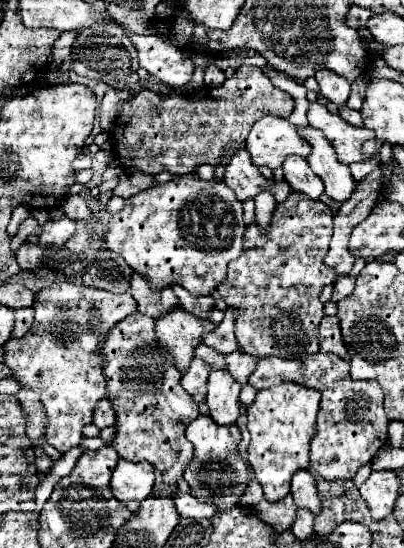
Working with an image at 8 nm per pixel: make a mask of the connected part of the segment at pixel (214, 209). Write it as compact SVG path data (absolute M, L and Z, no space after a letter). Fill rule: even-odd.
M185 174L173 176L169 182L157 184L151 190L143 190L135 194L135 198L127 198L123 210L109 220L105 246L121 254L125 262L135 272L139 272L155 290L179 284L191 294L211 294L225 278L227 264L239 258L243 232L243 208L235 194L231 194L231 188L219 180L205 182L197 174Z

